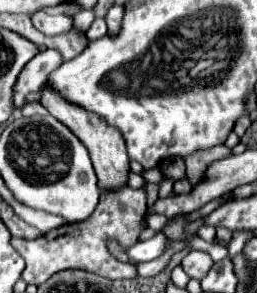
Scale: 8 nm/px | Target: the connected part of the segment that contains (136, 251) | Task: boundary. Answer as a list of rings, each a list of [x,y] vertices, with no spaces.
[[[155,234],[151,240],[137,242],[133,248],[127,250],[127,254],[135,262],[149,262],[149,260],[155,260],[157,256],[161,256],[167,248],[169,248],[169,240],[165,238],[165,234]]]

